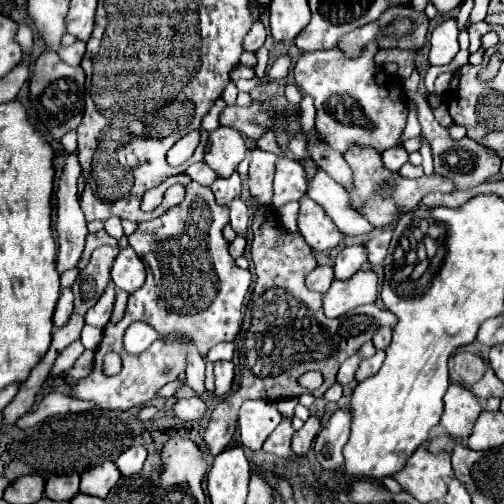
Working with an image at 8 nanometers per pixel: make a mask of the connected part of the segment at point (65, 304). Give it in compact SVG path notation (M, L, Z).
M64 287L62 289L62 295L58 299L56 311L54 311L54 325L56 327L62 327L62 325L68 323L68 319L72 315L72 301L74 301L74 295L72 295L70 287Z

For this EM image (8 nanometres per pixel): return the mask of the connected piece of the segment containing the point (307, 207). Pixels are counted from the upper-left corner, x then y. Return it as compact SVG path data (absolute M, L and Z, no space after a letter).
M308 195L300 199L298 231L306 239L306 243L316 251L332 249L340 241L346 239L346 235L338 231L338 227L332 223L326 211L316 201L312 201Z

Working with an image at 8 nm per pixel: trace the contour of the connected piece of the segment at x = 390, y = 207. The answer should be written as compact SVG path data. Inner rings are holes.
M352 147L344 157L354 173L354 187L356 189L354 189L354 193L350 193L350 199L352 199L354 207L358 207L364 213L364 217L372 223L372 227L392 225L398 217L412 211L422 201L422 197L430 191L440 191L440 193L456 191L452 181L448 181L446 177L440 177L436 173L424 175L418 179L406 179L406 177L400 177L398 173L384 169L380 153L376 153L374 149Z

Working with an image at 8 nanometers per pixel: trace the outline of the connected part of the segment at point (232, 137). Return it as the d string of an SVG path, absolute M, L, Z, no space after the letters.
M218 127L210 133L204 161L216 171L218 177L230 177L246 155L244 137L230 127Z

